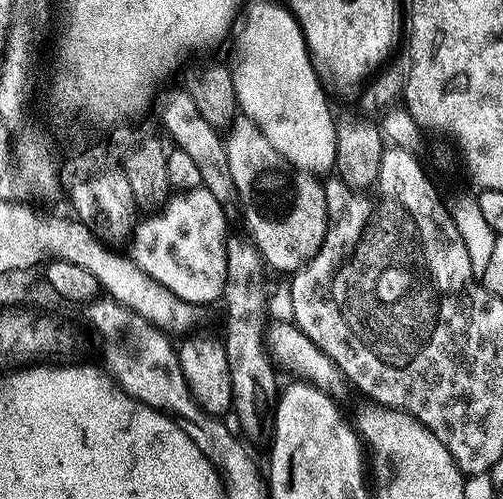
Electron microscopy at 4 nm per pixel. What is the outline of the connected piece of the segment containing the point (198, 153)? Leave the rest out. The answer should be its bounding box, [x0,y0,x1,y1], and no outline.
[161,91,239,215]

